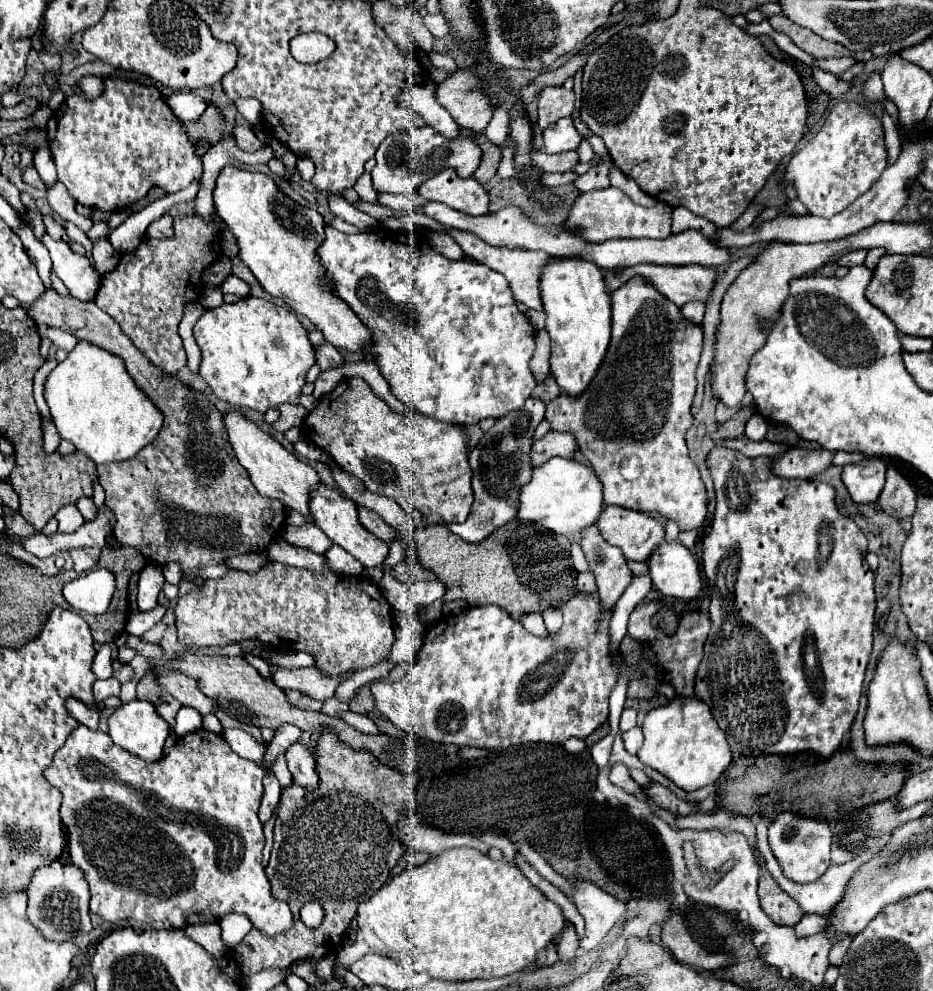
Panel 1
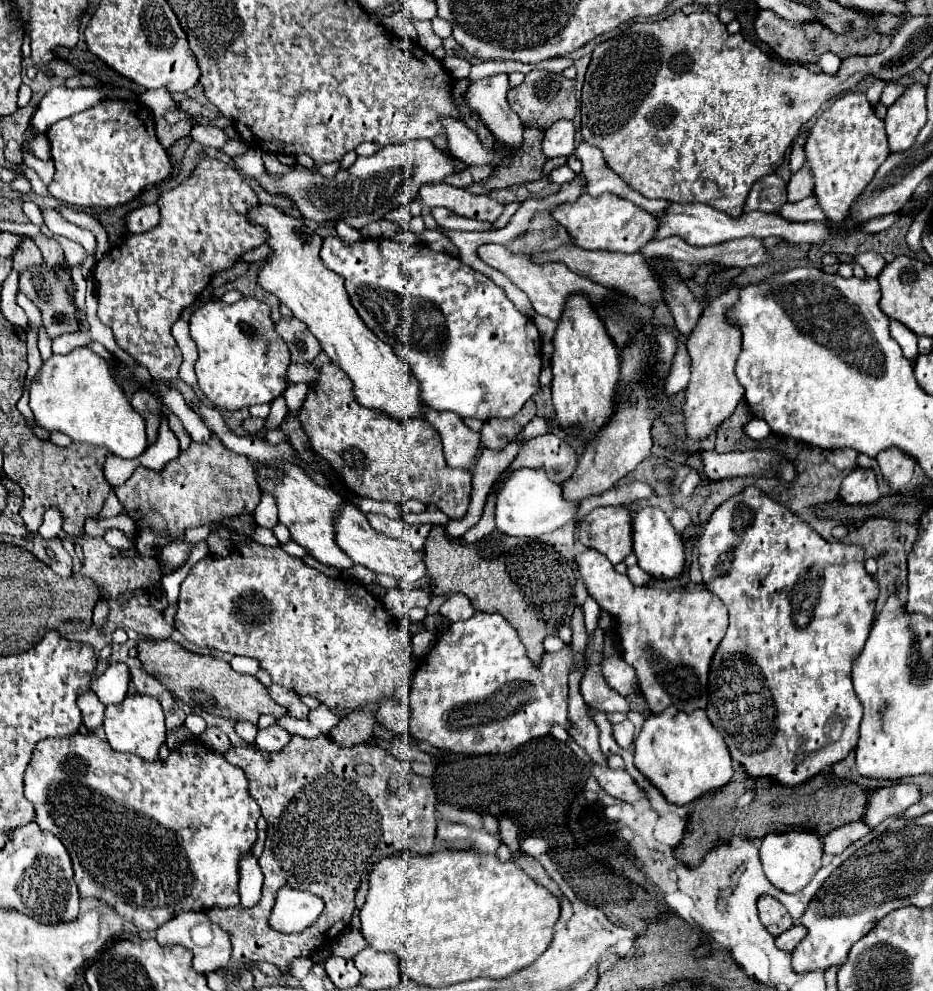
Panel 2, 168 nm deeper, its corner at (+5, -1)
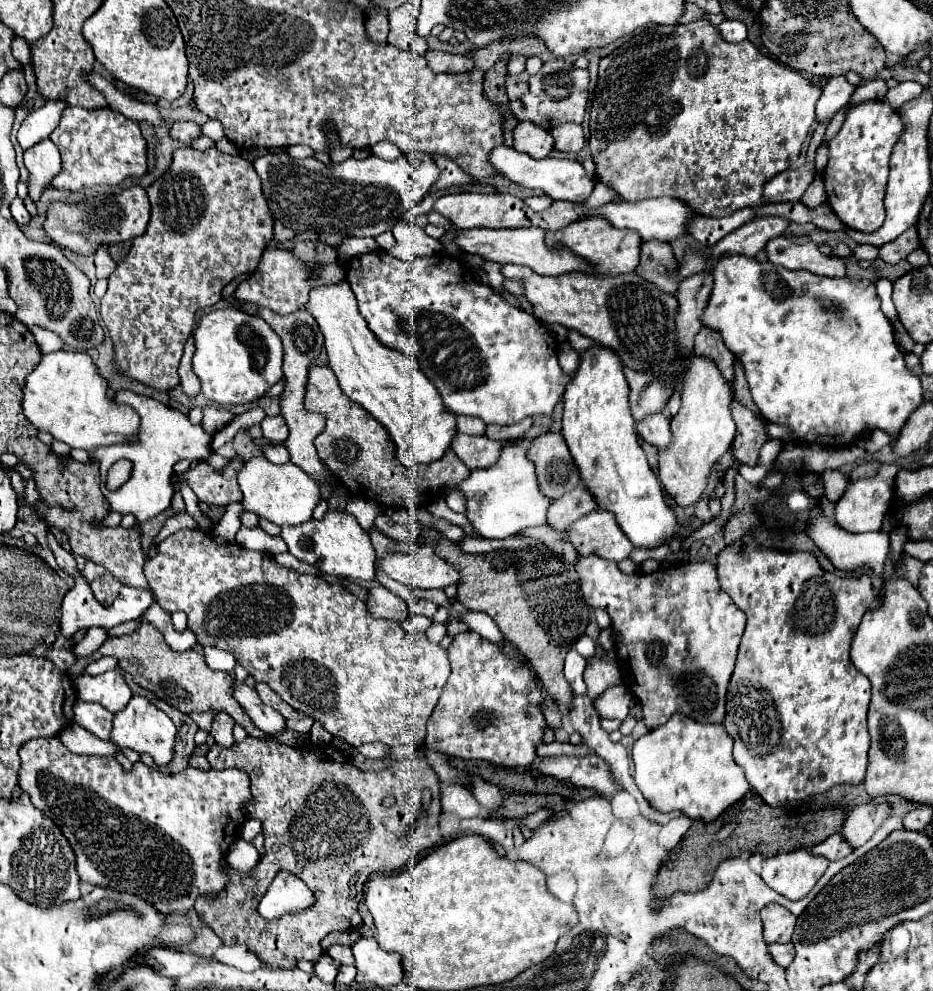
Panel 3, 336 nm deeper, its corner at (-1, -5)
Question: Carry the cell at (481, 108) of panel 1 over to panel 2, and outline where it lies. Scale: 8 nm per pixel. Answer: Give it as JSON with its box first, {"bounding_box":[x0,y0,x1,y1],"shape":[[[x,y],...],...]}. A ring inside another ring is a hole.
{"bounding_box":[464,75,522,147],"shape":[[[492,75],[470,83],[464,93],[464,103],[480,117],[492,135],[510,147],[522,145],[522,121],[506,101],[508,75]]]}

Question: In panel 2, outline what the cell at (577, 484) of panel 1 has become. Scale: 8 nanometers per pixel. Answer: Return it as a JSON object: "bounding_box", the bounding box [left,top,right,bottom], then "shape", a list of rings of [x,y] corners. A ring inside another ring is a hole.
{"bounding_box":[496,469,578,537],"shape":[[[518,469],[502,485],[496,503],[496,527],[514,537],[540,537],[552,533],[566,523],[576,521],[578,501],[568,501],[562,495],[562,485],[548,479],[548,473],[542,469]]]}

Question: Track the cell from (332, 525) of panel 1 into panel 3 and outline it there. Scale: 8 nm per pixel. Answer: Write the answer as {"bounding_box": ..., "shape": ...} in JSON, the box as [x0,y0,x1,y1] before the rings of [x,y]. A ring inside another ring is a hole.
{"bounding_box":[384,545,460,589],"shape":[[[418,545],[418,551],[384,559],[384,571],[412,589],[446,589],[460,581],[460,573],[440,559],[430,545]]]}

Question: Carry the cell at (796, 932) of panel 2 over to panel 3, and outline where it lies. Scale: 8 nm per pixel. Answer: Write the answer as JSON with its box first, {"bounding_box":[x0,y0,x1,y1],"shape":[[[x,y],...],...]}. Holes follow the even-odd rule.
{"bounding_box":[768,943,794,969],"shape":[[[786,943],[786,945],[768,945],[768,953],[774,959],[774,963],[778,963],[784,969],[794,959],[794,947],[792,947],[792,943]]]}

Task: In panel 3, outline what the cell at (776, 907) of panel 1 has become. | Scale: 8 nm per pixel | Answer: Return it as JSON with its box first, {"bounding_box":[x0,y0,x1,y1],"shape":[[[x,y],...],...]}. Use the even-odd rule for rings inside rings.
{"bounding_box":[762,905,796,943],"shape":[[[766,905],[762,909],[762,925],[764,925],[764,941],[770,943],[790,943],[794,933],[796,917],[782,905]]]}

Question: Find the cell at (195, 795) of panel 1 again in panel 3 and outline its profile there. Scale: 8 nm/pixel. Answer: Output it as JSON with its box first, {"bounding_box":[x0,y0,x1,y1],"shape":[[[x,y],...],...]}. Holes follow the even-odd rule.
{"bounding_box":[18,737,250,915],"shape":[[[40,737],[40,739],[28,741],[20,747],[20,775],[18,775],[18,781],[20,781],[20,787],[24,791],[28,791],[36,809],[44,811],[62,829],[64,837],[70,841],[70,845],[76,853],[76,869],[78,869],[78,875],[80,875],[82,881],[86,881],[90,885],[110,887],[114,891],[118,891],[118,887],[122,887],[120,891],[130,891],[130,893],[144,895],[144,899],[154,903],[154,907],[158,911],[164,911],[164,915],[170,915],[174,911],[188,911],[194,905],[198,895],[216,893],[216,891],[222,891],[226,887],[226,873],[222,869],[222,863],[224,863],[224,857],[226,857],[228,849],[232,847],[232,843],[240,835],[240,829],[242,829],[242,823],[244,823],[242,807],[244,807],[244,801],[250,799],[250,779],[248,779],[248,773],[244,769],[200,771],[200,769],[188,767],[182,773],[172,775],[172,773],[164,773],[164,771],[154,771],[148,765],[144,765],[142,761],[138,761],[138,763],[134,763],[132,771],[124,771],[124,767],[114,757],[74,755],[60,743],[58,737]]]}

